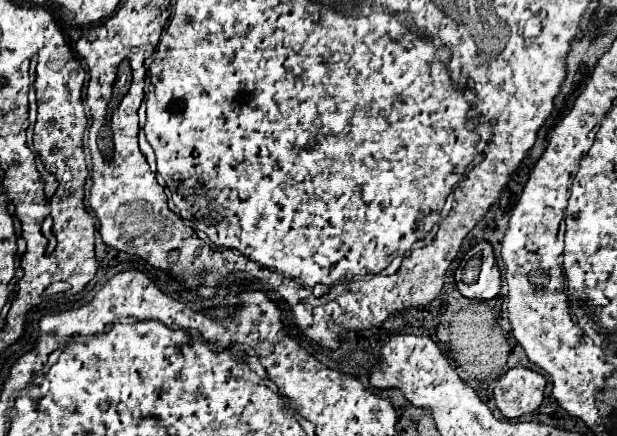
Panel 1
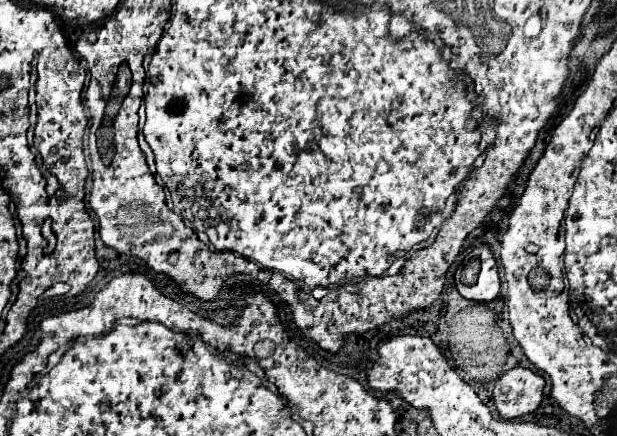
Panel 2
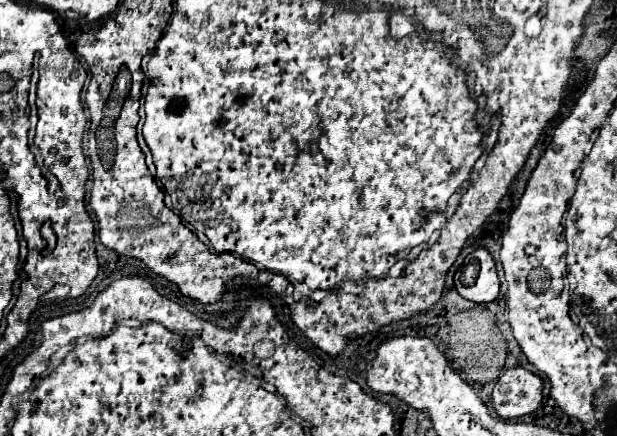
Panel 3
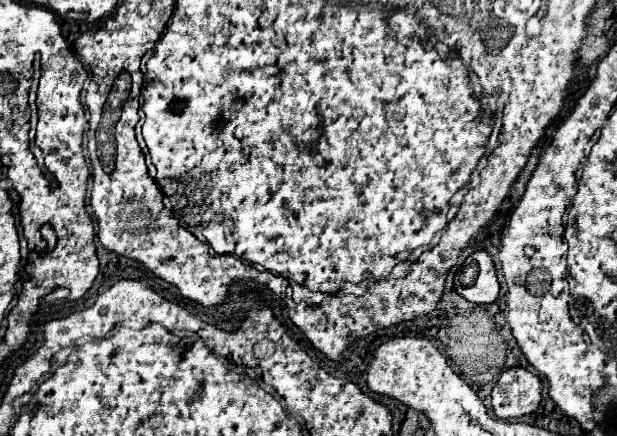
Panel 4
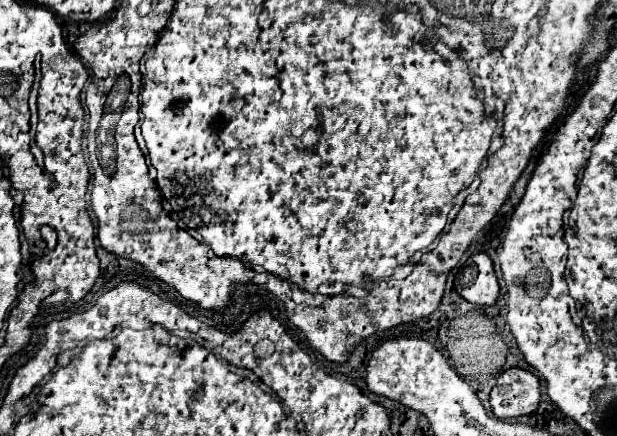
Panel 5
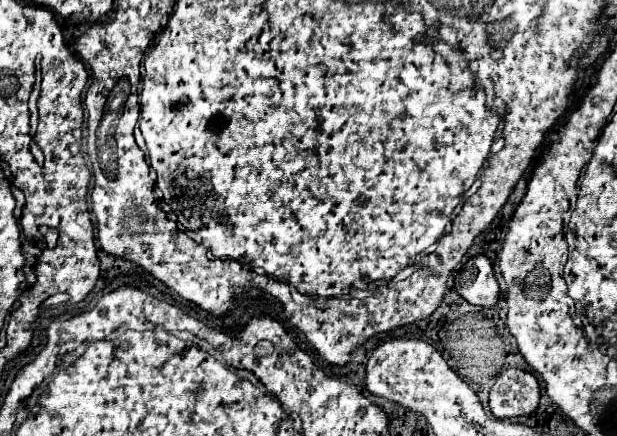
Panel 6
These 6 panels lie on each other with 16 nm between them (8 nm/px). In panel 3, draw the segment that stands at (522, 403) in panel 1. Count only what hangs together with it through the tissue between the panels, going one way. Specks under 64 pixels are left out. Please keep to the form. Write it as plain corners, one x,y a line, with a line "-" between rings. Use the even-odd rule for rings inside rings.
526,368
504,370
492,390
492,406
500,418
534,412
542,400
542,378

